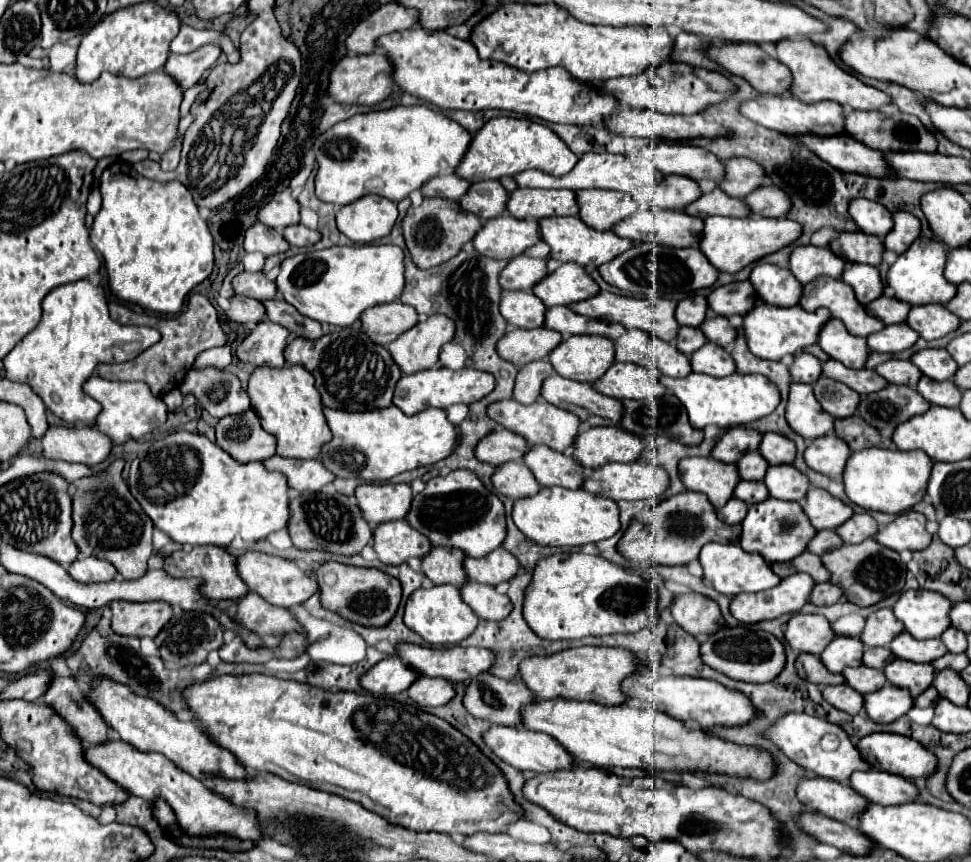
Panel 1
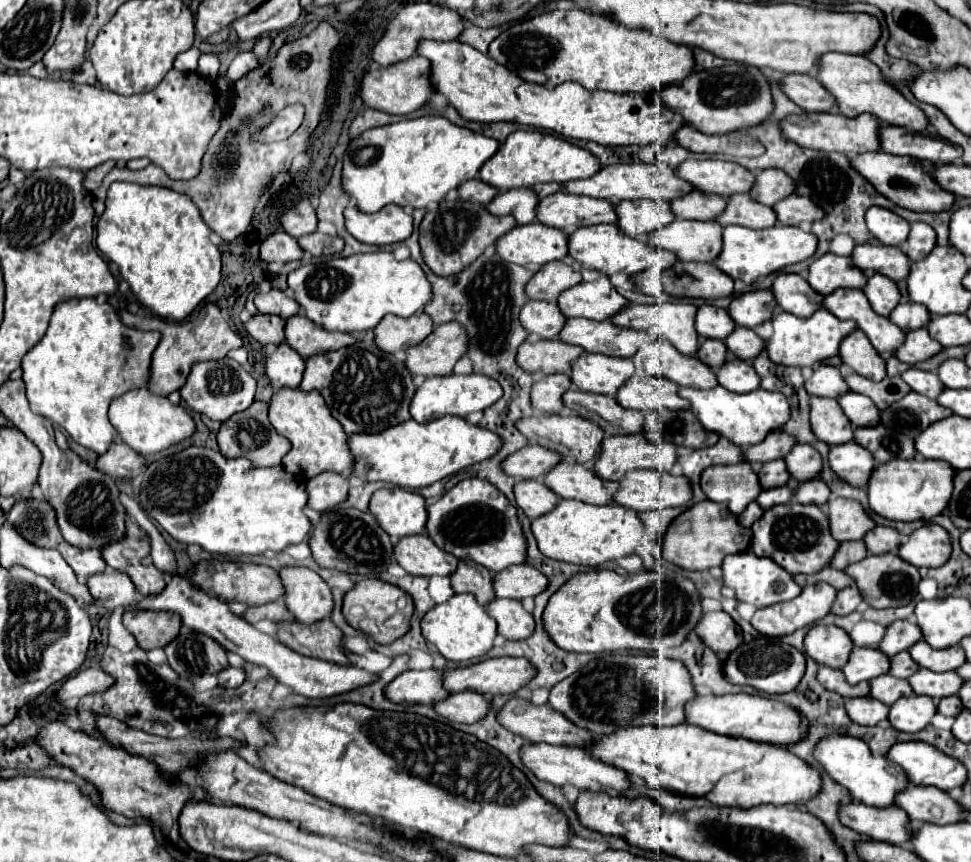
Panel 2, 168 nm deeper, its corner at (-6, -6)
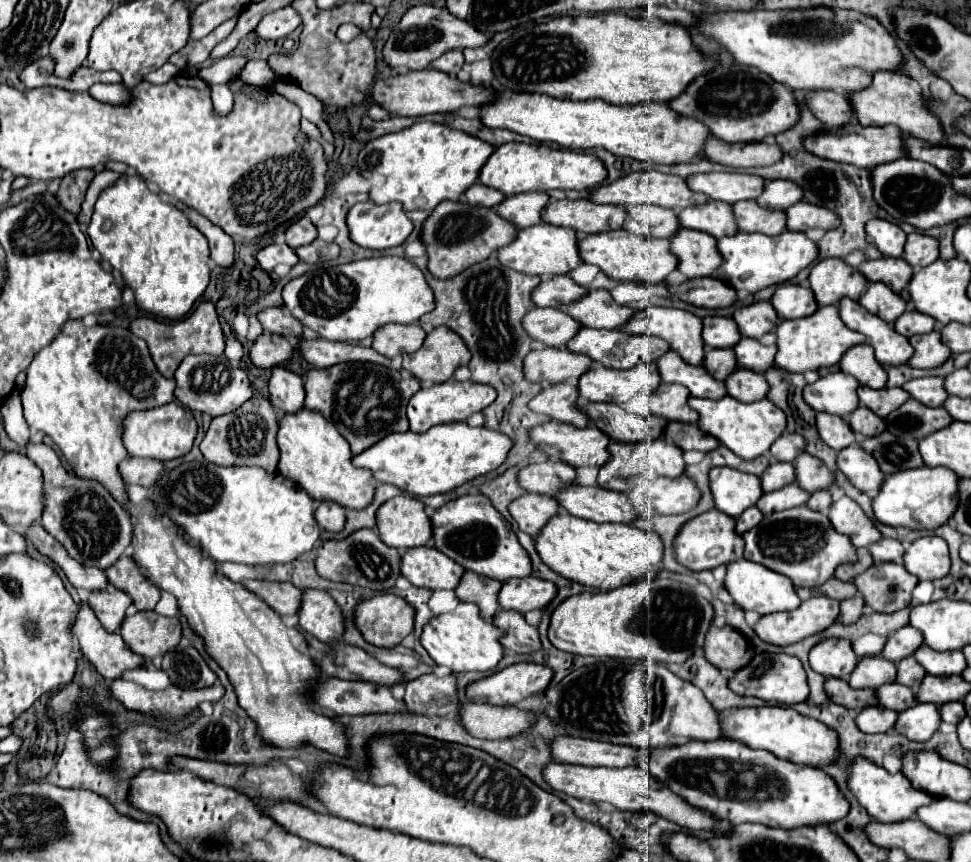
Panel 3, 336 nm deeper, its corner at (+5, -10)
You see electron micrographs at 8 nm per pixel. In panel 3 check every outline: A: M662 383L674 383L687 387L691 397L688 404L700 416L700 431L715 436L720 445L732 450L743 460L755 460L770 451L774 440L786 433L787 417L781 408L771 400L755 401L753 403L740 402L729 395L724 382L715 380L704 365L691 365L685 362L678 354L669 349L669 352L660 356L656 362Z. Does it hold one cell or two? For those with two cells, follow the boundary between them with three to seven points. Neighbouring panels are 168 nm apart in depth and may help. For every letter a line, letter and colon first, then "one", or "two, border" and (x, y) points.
A: two, border (726, 395), (718, 399), (691, 397)

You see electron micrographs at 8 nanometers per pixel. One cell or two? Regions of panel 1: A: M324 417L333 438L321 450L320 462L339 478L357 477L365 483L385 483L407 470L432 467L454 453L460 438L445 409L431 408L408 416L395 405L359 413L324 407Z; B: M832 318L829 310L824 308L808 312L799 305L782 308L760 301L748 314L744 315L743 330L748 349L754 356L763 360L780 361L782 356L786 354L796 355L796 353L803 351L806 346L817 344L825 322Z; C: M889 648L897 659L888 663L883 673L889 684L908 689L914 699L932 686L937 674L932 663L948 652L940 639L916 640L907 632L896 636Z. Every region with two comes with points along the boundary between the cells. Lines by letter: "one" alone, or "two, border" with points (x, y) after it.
A: one
B: one
C: two, border (897, 658), (914, 661), (931, 663)

